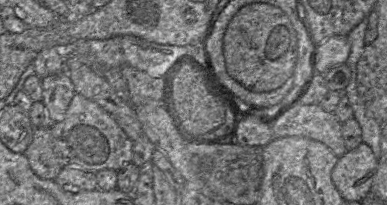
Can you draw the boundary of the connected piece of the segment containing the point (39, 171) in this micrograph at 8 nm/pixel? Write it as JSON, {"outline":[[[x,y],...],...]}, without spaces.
{"outline":[[[49,127],[34,129],[32,141],[24,155],[32,171],[40,178],[54,180],[62,168],[54,152],[53,137]]]}

